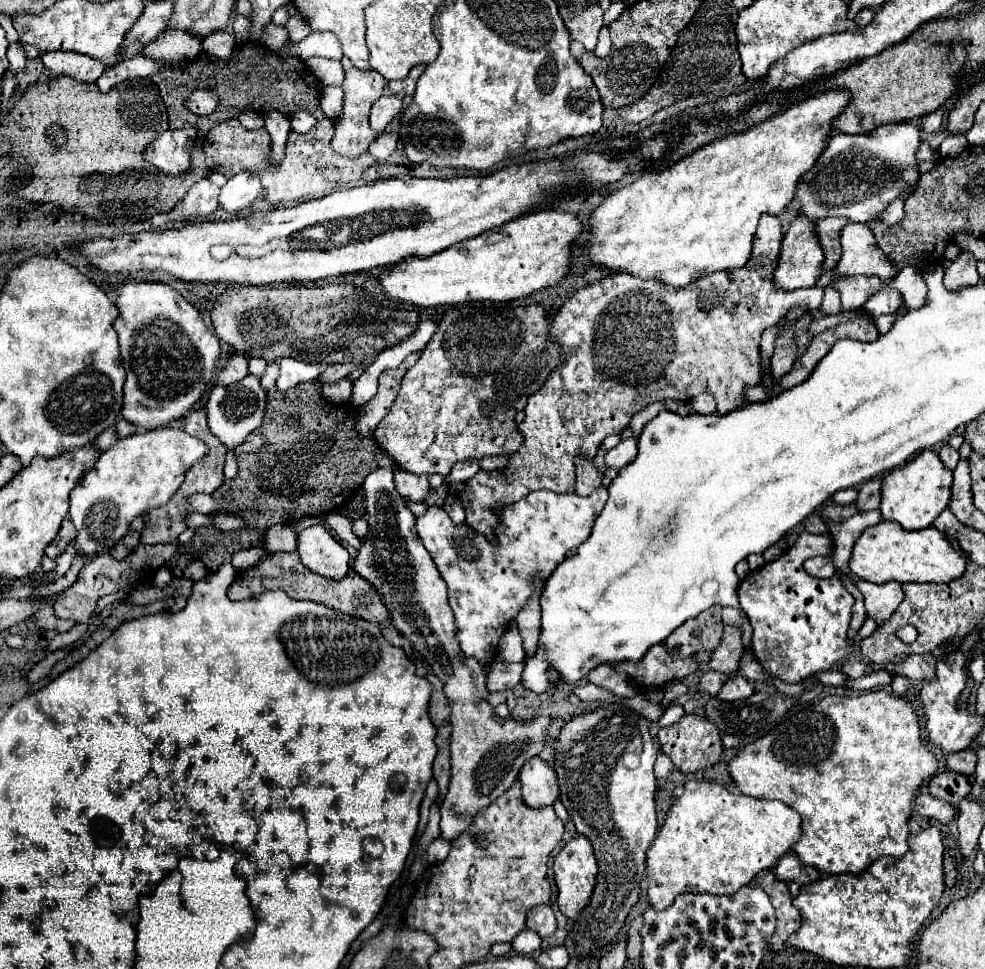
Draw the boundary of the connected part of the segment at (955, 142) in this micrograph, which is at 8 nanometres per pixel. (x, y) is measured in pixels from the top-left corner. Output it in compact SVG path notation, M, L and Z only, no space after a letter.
M944 139L944 143L942 143L942 155L944 157L960 155L966 145L968 145L966 139Z

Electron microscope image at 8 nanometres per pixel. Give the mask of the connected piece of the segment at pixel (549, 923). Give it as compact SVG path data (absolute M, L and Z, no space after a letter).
M550 905L532 907L528 911L528 917L526 917L526 927L530 931L534 931L536 935L540 935L542 939L554 935L554 931L556 931L556 917L554 917L552 907Z

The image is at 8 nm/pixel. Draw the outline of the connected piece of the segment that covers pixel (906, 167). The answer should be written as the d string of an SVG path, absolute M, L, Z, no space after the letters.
M888 123L866 135L834 135L820 153L820 159L800 177L800 183L796 185L794 203L798 203L798 215L808 215L814 221L824 217L872 221L880 217L906 183L916 187L920 177L916 171L918 145L920 129L914 123Z

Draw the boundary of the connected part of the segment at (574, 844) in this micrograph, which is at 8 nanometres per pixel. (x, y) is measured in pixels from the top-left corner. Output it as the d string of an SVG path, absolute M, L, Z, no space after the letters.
M578 835L572 841L568 841L562 847L562 851L556 855L552 869L554 869L556 887L558 887L558 907L568 919L574 921L578 917L578 913L586 907L590 893L594 889L594 883L596 883L596 873L598 873L598 865L596 865L594 853L592 853L590 839L584 835Z

